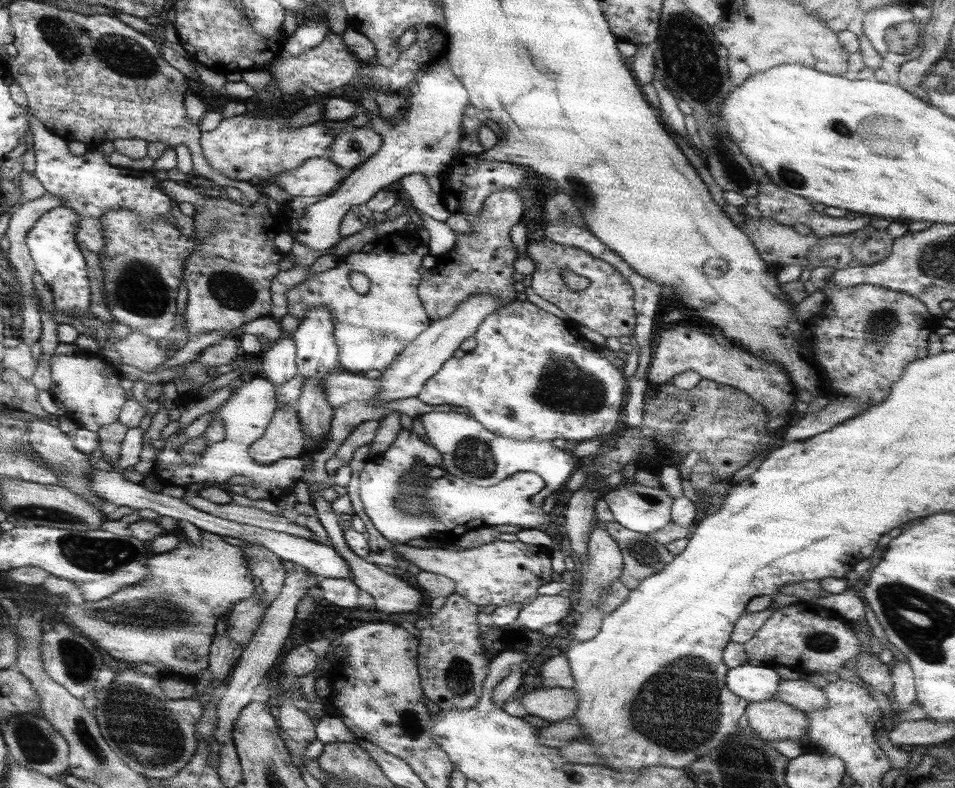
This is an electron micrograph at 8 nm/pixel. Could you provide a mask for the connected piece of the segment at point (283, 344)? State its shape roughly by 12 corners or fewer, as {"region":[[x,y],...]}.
{"region":[[287,334],[262,351],[257,368],[277,388],[297,373]]}

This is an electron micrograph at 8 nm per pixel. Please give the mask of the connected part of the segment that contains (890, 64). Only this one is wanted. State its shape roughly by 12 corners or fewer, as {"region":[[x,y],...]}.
{"region":[[910,4],[888,5],[866,11],[862,32],[887,68],[897,70],[922,52],[890,52],[887,28],[914,22]]}

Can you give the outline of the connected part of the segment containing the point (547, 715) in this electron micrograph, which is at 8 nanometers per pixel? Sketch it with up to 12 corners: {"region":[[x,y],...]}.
{"region":[[538,687],[520,701],[552,722],[575,716],[574,689]]}

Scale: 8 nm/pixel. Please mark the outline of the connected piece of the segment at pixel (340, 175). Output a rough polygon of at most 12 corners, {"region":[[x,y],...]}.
{"region":[[325,156],[276,183],[294,196],[335,191],[350,173]]}

